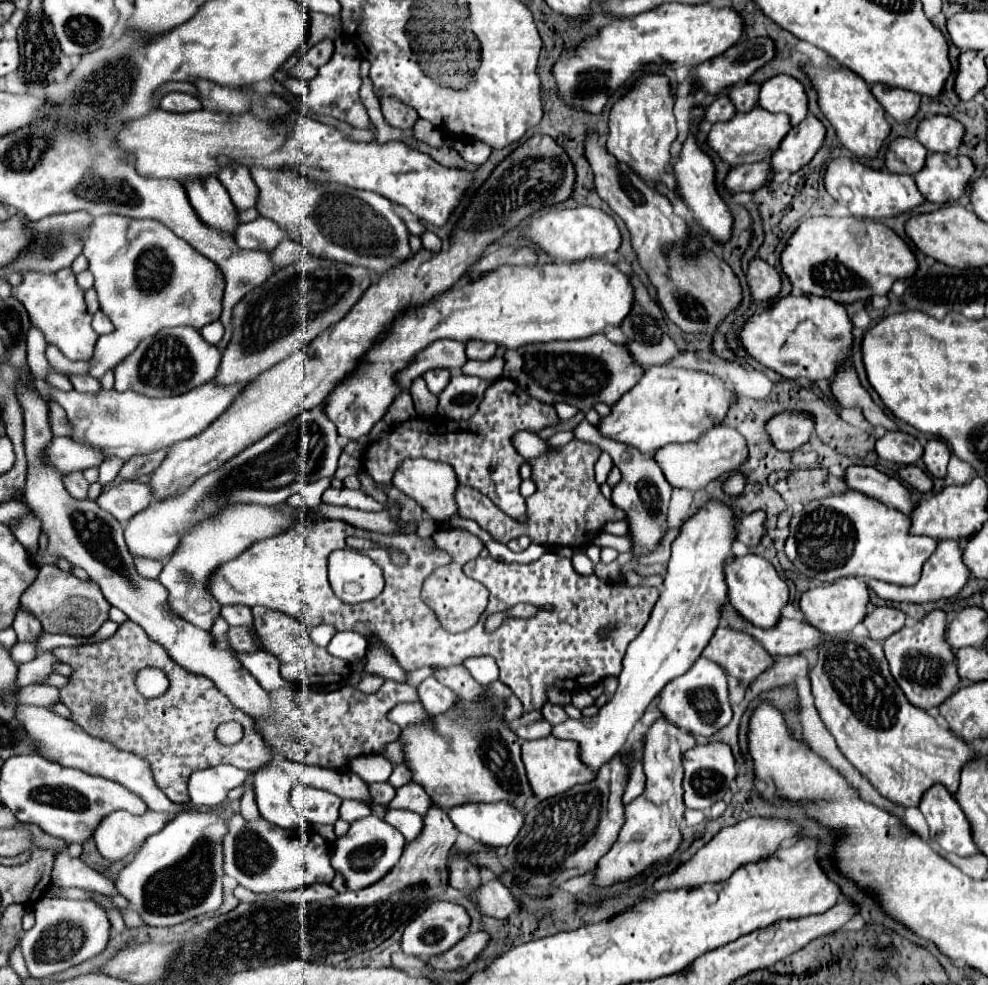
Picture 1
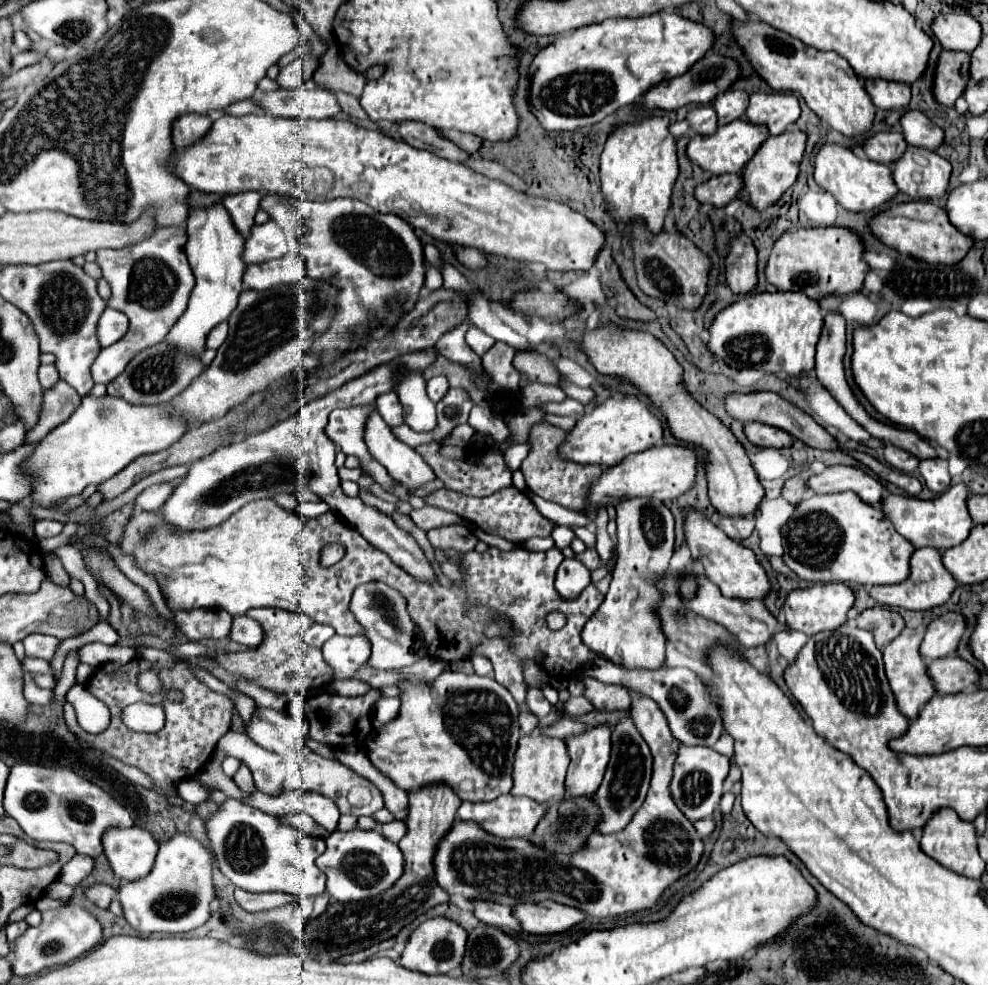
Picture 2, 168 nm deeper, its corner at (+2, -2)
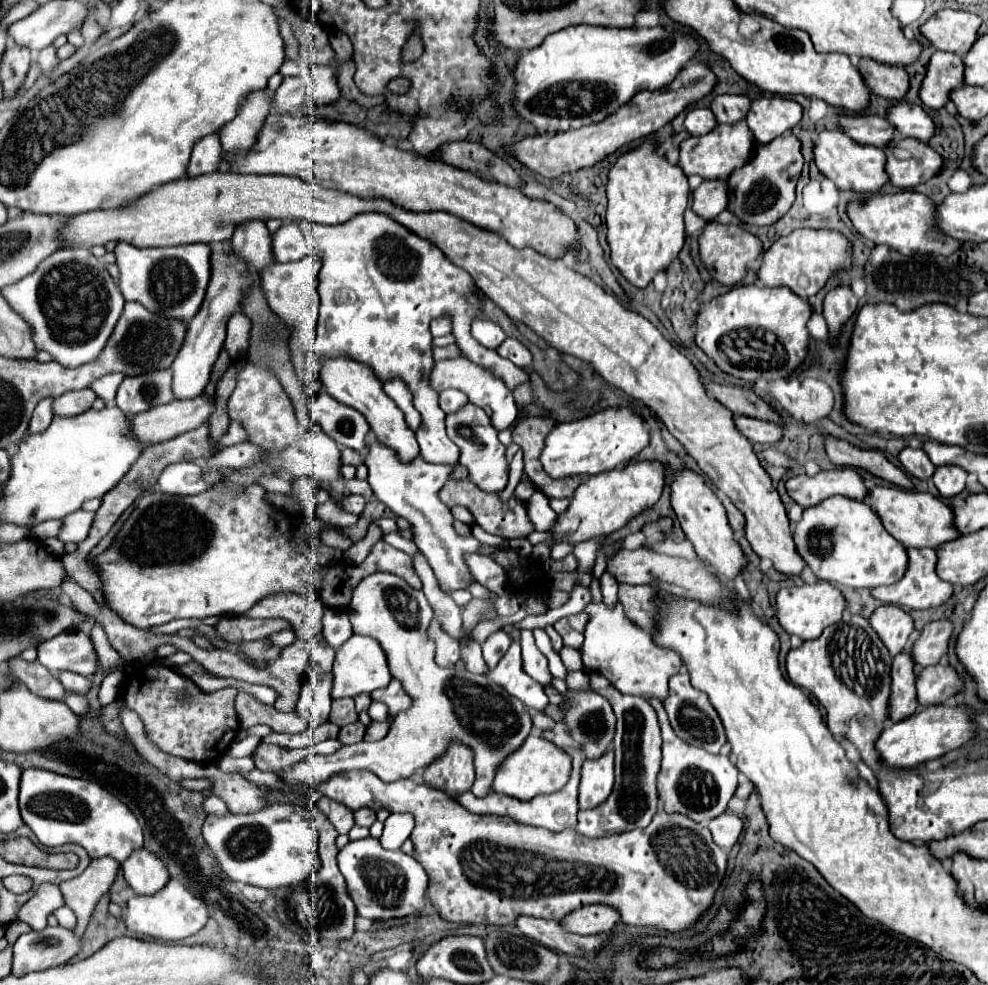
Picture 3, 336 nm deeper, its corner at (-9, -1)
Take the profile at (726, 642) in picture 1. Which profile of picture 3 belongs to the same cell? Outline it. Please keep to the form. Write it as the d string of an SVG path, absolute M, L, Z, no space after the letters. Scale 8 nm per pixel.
M618 586L618 602L622 604L626 616L644 632L656 631L658 606L654 606L654 590L650 586Z

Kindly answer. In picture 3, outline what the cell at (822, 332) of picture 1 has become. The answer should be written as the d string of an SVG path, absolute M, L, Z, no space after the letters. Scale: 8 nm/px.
M742 284L742 286L734 286L730 292L722 296L716 296L710 302L700 302L700 308L696 312L694 342L726 374L732 374L746 382L756 382L758 378L778 380L778 378L790 376L806 358L806 352L810 346L810 334L808 334L806 322L810 314L812 314L810 304L800 300L790 288Z

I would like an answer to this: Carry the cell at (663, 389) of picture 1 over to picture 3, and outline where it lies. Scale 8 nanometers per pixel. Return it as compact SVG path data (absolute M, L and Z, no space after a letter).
M608 408L572 422L556 424L546 438L540 462L544 472L554 480L570 476L588 478L632 460L646 444L648 430L642 428L642 418L638 414L628 408Z

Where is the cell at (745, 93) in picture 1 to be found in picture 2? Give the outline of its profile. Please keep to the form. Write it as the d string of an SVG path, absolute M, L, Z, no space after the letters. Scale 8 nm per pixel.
M731 89L731 91L717 95L715 101L713 101L713 107L719 115L719 125L727 125L727 123L743 117L745 111L747 111L747 103L749 103L747 91Z

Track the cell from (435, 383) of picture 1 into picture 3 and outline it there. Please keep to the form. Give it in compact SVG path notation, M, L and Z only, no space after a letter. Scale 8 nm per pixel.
M444 390L440 392L440 408L446 412L446 414L454 414L458 412L460 408L464 408L468 404L468 398L466 394L458 392L458 390Z

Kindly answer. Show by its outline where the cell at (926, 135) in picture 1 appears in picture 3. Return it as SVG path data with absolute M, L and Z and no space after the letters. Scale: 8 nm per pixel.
M898 102L886 110L886 118L900 138L918 138L926 142L926 138L934 134L934 122L930 122L930 116L922 110L922 106Z

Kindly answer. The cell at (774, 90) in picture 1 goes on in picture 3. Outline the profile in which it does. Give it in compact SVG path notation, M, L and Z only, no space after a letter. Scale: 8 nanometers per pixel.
M780 96L758 98L752 102L746 124L754 134L754 144L766 144L794 128L802 120L802 106Z

